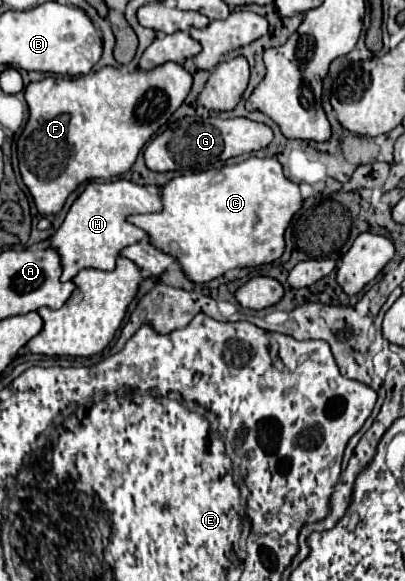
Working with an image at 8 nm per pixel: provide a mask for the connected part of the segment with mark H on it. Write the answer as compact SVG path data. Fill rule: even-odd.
M126 179L88 183L82 195L70 207L62 227L50 237L52 247L60 253L62 259L62 281L74 279L74 275L86 267L112 271L124 247L148 239L146 231L128 223L128 215L158 211L162 211L161 186L138 185Z

